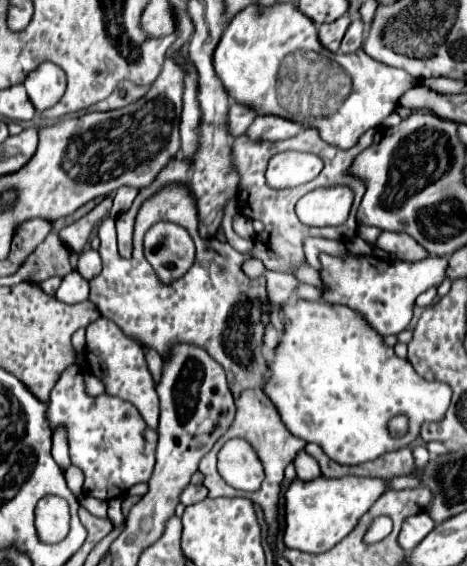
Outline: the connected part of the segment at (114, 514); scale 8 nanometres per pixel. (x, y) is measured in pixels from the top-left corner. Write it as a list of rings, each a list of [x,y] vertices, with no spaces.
[[[121,499],[109,501],[109,519],[115,523],[115,527],[117,527],[121,521],[125,521],[125,517],[123,517],[123,513],[121,513]]]

